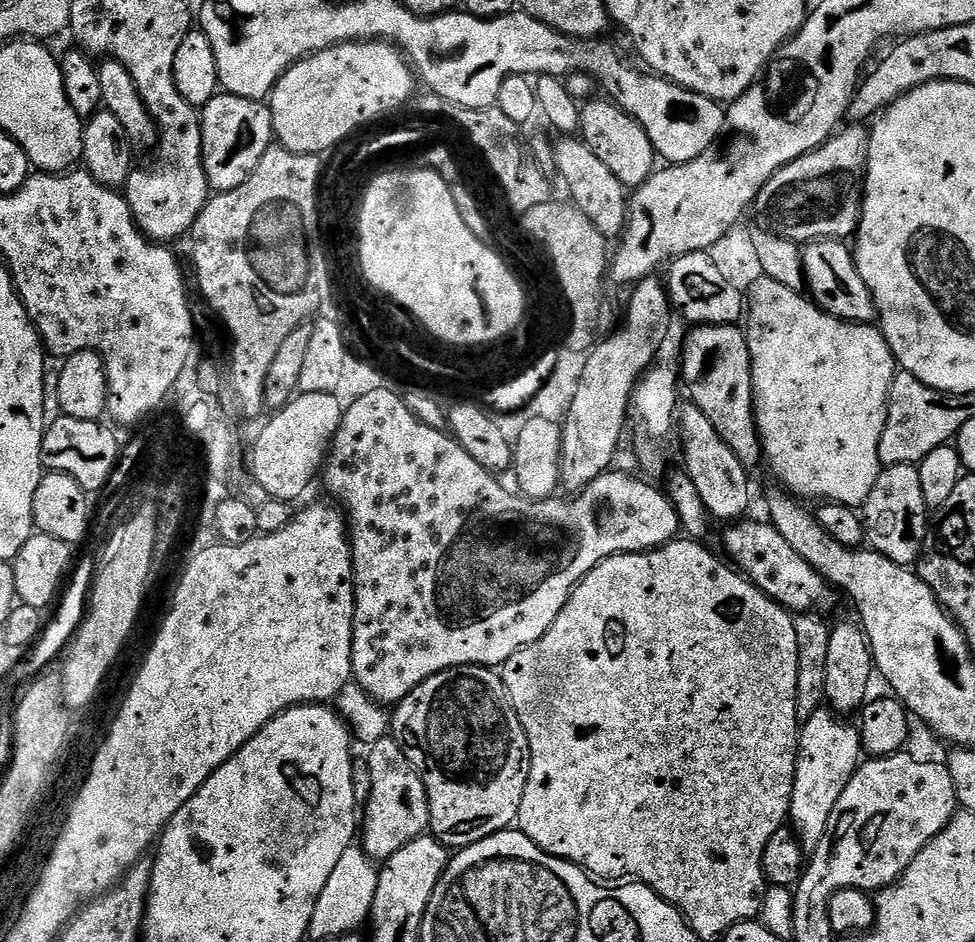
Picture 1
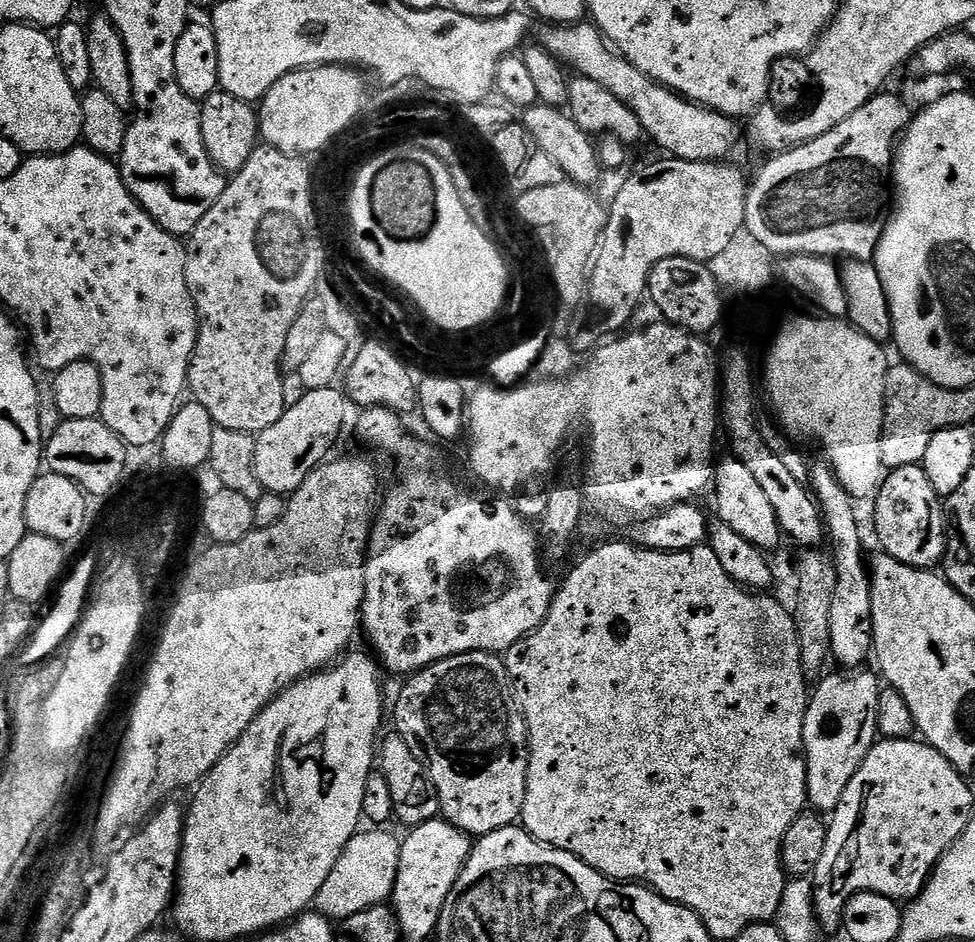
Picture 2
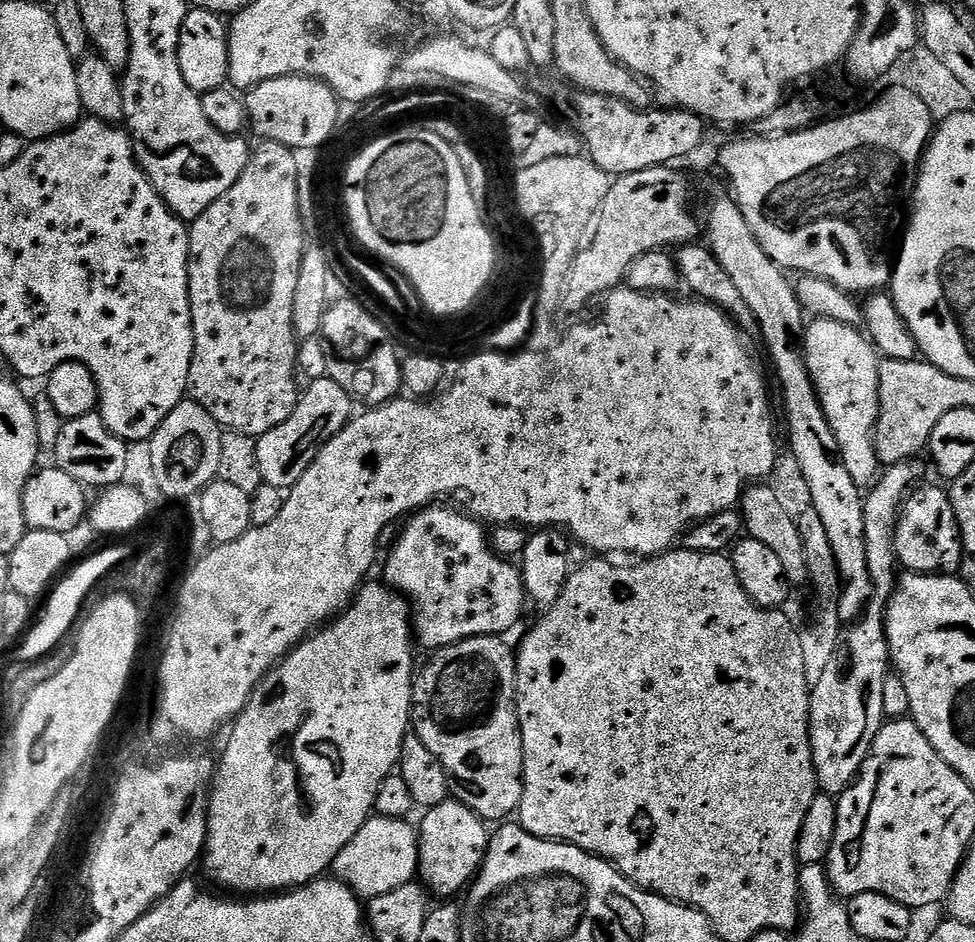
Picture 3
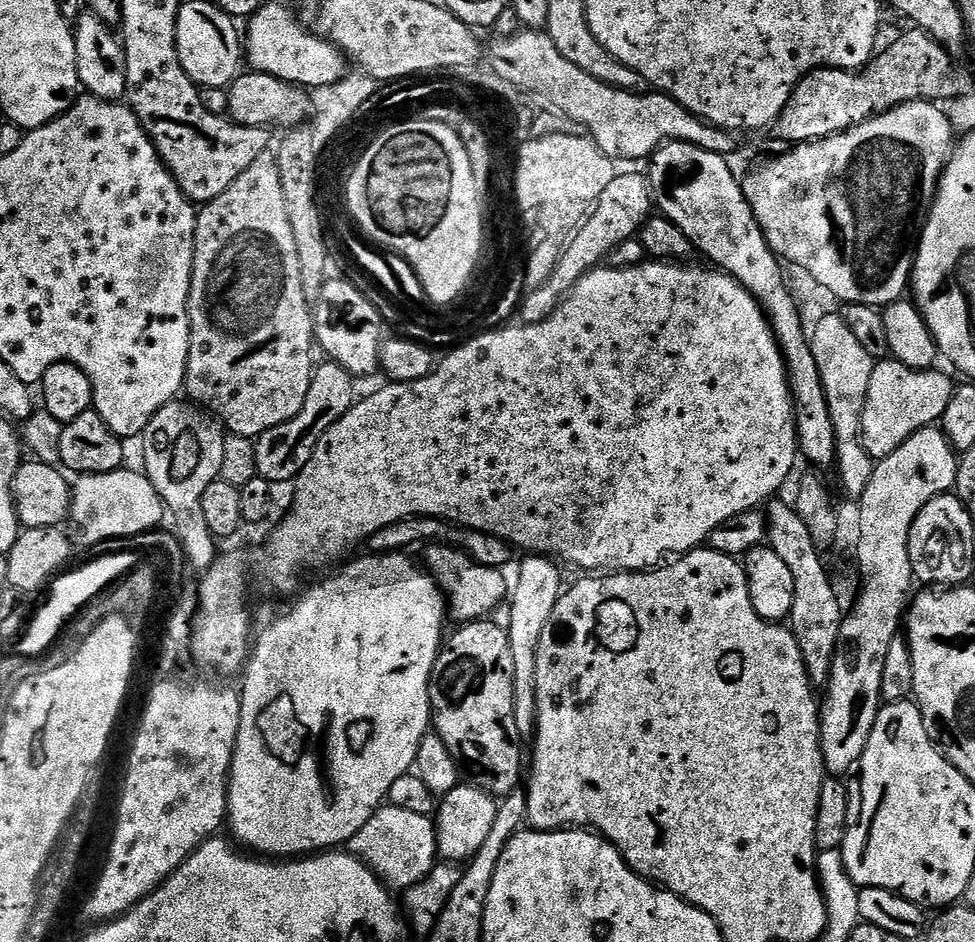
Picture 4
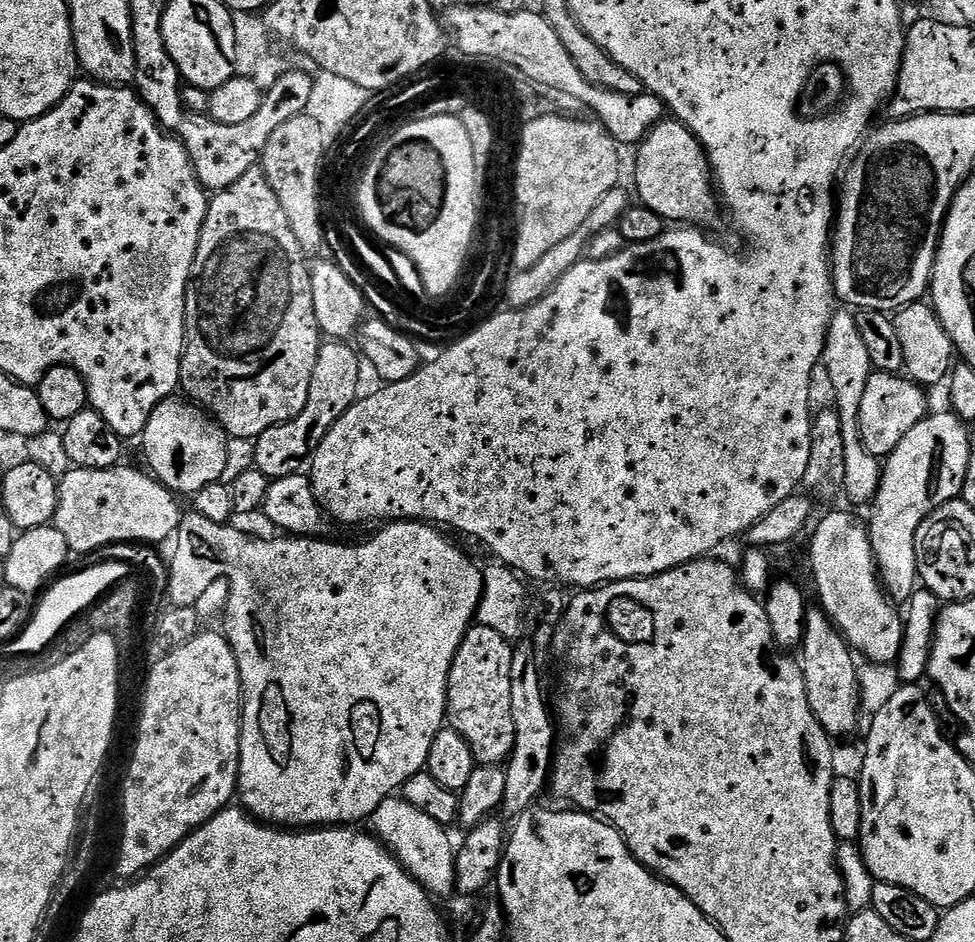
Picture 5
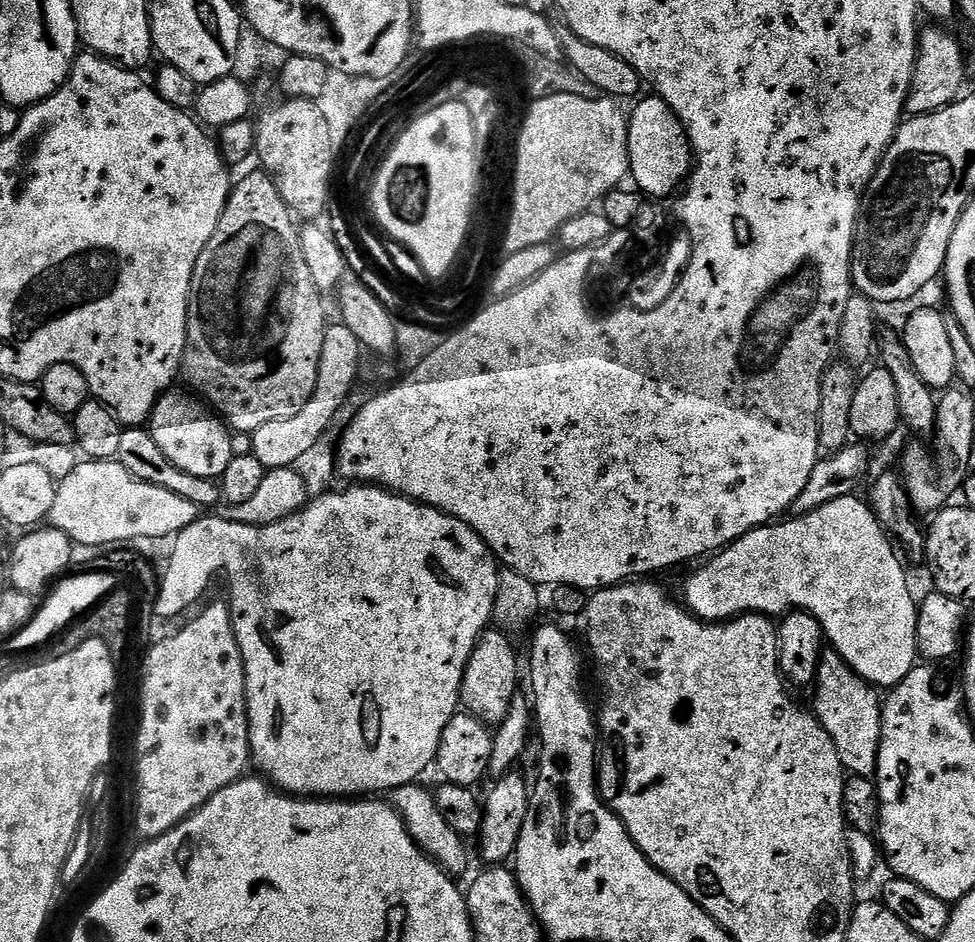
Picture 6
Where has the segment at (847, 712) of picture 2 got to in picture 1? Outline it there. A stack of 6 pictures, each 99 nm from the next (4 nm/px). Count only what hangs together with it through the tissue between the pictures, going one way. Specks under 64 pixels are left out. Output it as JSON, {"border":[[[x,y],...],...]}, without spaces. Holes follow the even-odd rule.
{"border":[[[822,706],[809,720],[803,721],[800,730],[790,824],[808,854],[815,852],[822,842],[830,814],[834,814],[834,806],[838,806],[838,798],[842,798],[842,790],[846,790],[850,778],[862,763],[860,729],[855,723],[847,724],[844,720],[847,719],[843,715]]]}

